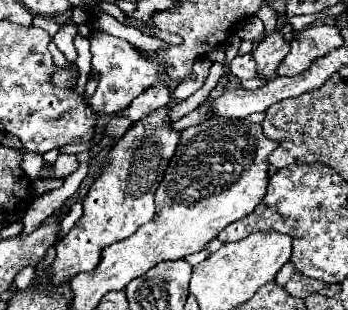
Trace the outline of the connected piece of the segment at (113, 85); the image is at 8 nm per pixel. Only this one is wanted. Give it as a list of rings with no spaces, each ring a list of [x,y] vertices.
[[[97,31],[91,39],[91,55],[93,55],[93,69],[99,75],[99,85],[95,95],[89,99],[89,105],[99,115],[109,115],[115,111],[125,109],[135,97],[139,97],[143,91],[147,91],[157,79],[159,79],[159,63],[153,59],[141,55],[131,43]]]

